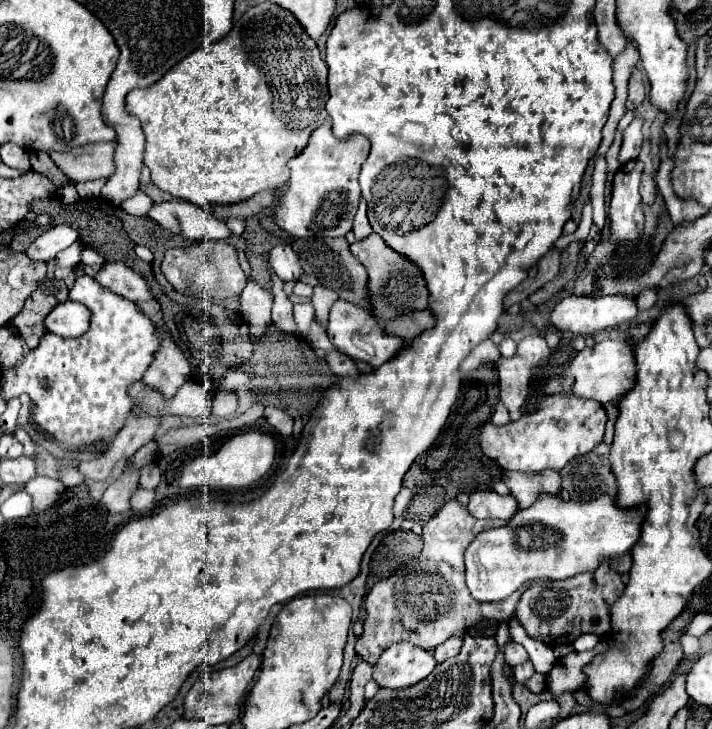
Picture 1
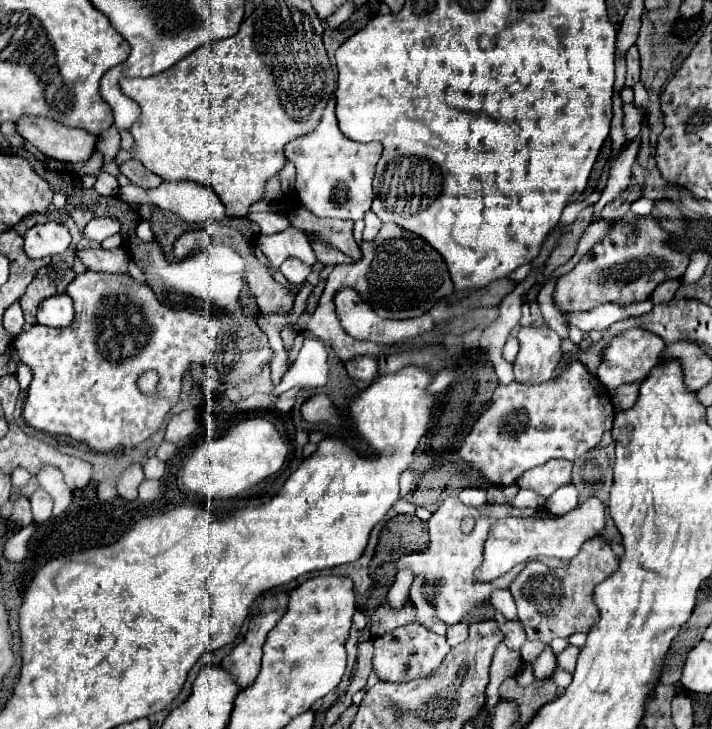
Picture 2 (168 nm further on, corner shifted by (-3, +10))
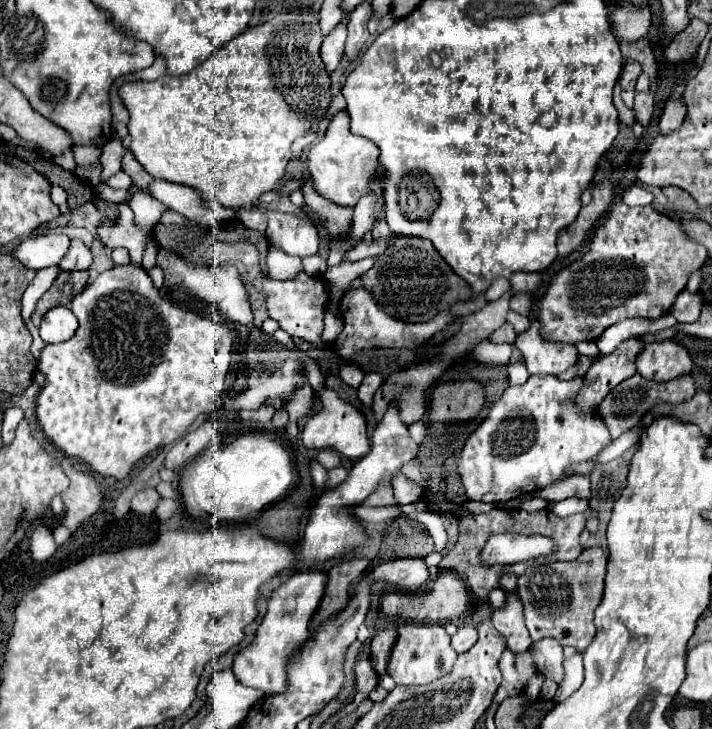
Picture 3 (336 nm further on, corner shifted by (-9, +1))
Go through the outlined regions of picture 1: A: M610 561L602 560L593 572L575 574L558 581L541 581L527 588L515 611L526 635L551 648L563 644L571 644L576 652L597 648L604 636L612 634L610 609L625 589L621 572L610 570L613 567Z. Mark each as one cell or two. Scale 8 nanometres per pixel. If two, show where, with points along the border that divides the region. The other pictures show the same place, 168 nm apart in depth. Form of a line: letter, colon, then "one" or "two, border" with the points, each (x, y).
A: two, border (601, 638), (594, 633), (585, 632), (572, 644)

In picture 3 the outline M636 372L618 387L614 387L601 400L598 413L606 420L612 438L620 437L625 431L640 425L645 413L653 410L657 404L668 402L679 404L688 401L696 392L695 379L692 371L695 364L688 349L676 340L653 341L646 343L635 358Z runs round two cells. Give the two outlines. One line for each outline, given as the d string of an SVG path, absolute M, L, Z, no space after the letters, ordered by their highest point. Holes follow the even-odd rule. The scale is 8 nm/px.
M672 339L644 344L636 355L635 367L645 379L665 382L692 374L695 364L688 349Z
M635 372L632 377L626 379L618 387L614 387L604 399L601 400L598 413L601 413L603 420L606 420L607 428L609 428L612 438L620 437L625 431L633 429L640 425L640 420L645 413L653 410L657 404L668 402L671 404L679 404L682 401L688 401L696 392L696 384L692 374L684 374L679 378L671 379L665 382L651 381L645 379L638 372Z

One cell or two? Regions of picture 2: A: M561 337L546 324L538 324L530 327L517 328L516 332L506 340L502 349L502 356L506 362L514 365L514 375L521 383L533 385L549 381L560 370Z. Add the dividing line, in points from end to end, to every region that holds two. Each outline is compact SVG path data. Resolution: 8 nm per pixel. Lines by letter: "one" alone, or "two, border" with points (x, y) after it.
A: two, border (515, 333), (518, 351), (513, 362), (514, 364)

